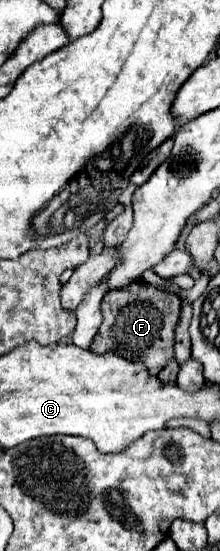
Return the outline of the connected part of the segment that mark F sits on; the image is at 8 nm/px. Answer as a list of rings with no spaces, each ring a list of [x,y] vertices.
[[[135,280],[121,290],[111,290],[101,302],[103,324],[91,342],[91,352],[115,352],[127,360],[141,360],[153,376],[173,358],[173,330],[179,322],[181,298],[159,290],[145,280]]]

